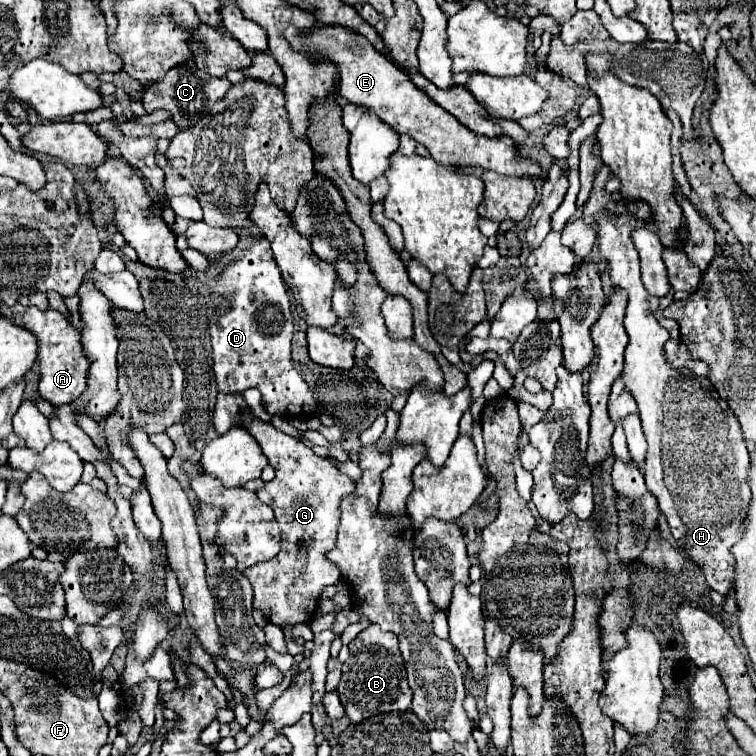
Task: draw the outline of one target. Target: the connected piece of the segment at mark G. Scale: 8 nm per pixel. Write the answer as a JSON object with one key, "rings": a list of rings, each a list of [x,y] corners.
{"rings":[[[253,418],[251,436],[259,442],[269,464],[275,468],[275,478],[265,482],[257,496],[273,508],[281,526],[281,550],[275,558],[247,568],[243,574],[253,586],[253,608],[261,610],[267,622],[279,626],[287,638],[303,644],[303,638],[293,636],[295,624],[309,622],[315,616],[317,602],[327,586],[337,586],[343,576],[339,566],[327,562],[327,550],[335,548],[339,528],[339,502],[355,490],[355,482],[341,474],[327,458],[317,456],[293,436],[283,434],[269,422]]]}

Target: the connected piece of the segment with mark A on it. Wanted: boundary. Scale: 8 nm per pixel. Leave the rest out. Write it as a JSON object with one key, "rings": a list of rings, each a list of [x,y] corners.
{"rings":[[[35,306],[25,310],[21,316],[21,326],[39,340],[39,396],[53,406],[71,404],[85,390],[85,374],[89,368],[89,360],[81,348],[79,330],[75,330],[61,312],[51,308],[41,312]]]}

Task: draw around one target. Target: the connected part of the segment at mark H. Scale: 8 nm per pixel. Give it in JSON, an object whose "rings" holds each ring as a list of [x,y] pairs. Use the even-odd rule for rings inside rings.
{"rings":[[[601,168],[593,182],[583,220],[597,226],[599,252],[601,258],[609,260],[613,286],[629,292],[625,316],[629,346],[625,350],[623,382],[639,406],[643,432],[649,444],[645,482],[657,498],[659,510],[667,516],[677,544],[703,568],[707,584],[721,596],[727,596],[735,582],[735,558],[729,548],[739,538],[737,528],[745,520],[751,496],[745,482],[749,466],[747,446],[735,414],[731,414],[731,408],[715,394],[711,382],[699,376],[687,378],[665,362],[663,344],[669,340],[669,332],[653,314],[647,314],[647,310],[657,310],[659,298],[647,294],[641,282],[639,254],[631,242],[631,232],[639,224],[625,210],[623,202],[613,202],[611,194],[603,190],[607,176],[609,170]],[[601,208],[605,208],[605,214],[595,218],[595,212]]]}

